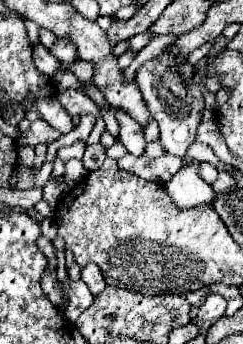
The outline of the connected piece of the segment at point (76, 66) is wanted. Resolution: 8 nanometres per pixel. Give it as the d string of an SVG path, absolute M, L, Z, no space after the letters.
M76 60L70 70L80 82L90 81L94 74L94 64L84 60Z

